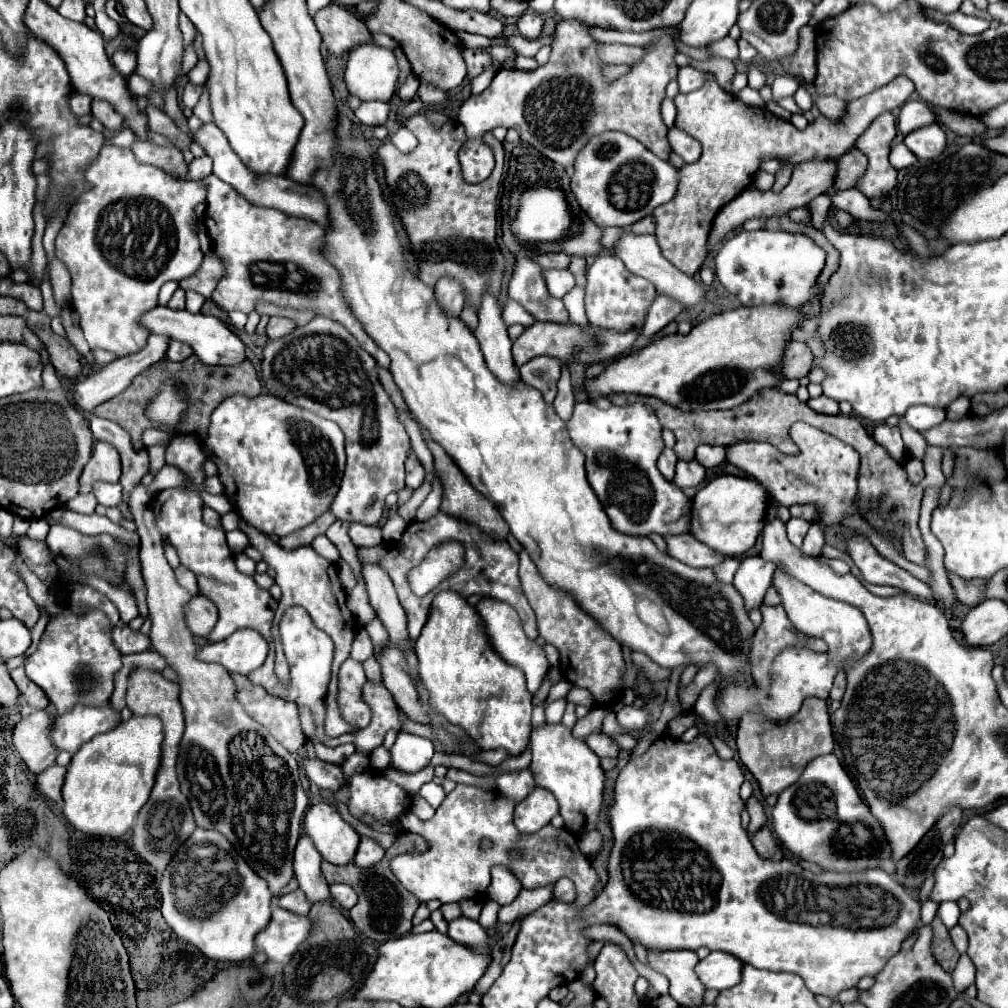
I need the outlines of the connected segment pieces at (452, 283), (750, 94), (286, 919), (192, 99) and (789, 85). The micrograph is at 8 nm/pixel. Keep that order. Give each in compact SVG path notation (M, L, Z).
M440 280L434 286L434 296L436 302L440 304L440 308L448 314L448 316L460 316L462 308L464 308L464 296L462 296L462 288L458 288L456 280Z
M746 86L746 88L742 88L738 94L734 94L740 102L744 102L746 106L764 106L764 100L760 98L760 94L756 92L756 90L752 90L750 86Z
M274 908L270 924L256 934L256 950L264 952L270 960L288 964L298 944L310 936L310 918L298 916L284 908Z
M188 82L186 88L184 88L184 94L182 94L182 104L188 106L188 108L194 108L200 94L202 94L202 86L194 86L194 84Z
M784 74L784 76L776 76L776 80L772 82L772 94L774 94L774 102L778 102L780 98L786 98L786 96L794 96L794 92L798 90L800 86L800 80L796 76L790 76L790 74Z

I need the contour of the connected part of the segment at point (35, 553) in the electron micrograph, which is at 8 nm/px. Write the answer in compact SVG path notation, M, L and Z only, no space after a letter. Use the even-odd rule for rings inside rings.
M20 538L18 542L14 542L18 546L18 550L26 556L26 560L30 560L32 564L44 564L50 562L50 548L46 546L46 542L36 542L30 538Z

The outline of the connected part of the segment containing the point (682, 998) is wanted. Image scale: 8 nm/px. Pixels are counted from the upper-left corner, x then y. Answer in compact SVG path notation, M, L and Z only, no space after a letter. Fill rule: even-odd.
M694 950L648 952L648 966L670 980L670 996L680 1006L702 1006L704 988L694 976L698 956Z

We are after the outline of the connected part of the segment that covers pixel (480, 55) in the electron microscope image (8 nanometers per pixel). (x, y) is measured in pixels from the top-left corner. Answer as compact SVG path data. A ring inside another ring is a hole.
M464 50L462 58L468 66L468 80L472 80L476 74L484 70L484 66L502 66L502 62L492 60L484 50Z

